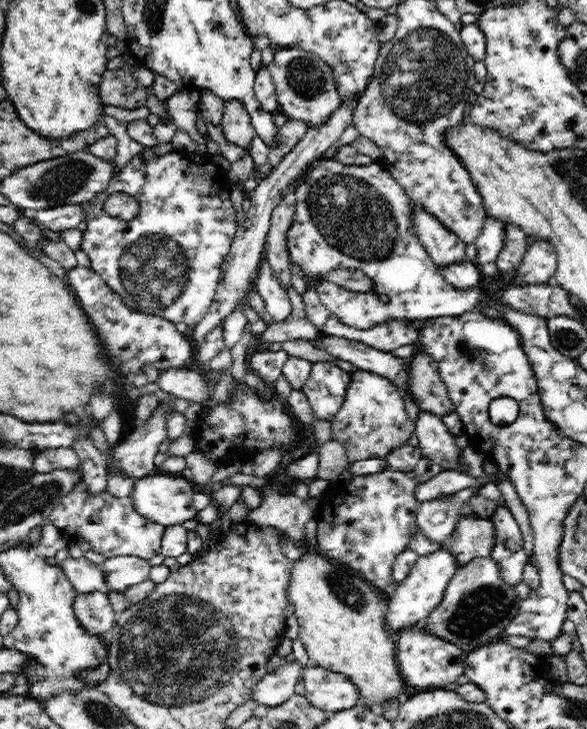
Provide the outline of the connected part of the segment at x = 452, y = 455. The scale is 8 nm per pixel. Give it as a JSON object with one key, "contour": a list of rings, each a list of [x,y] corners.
{"contour":[[[420,412],[414,423],[418,446],[423,456],[439,464],[443,470],[458,470],[461,448],[456,445],[456,436],[449,431],[445,422],[442,422],[441,417],[431,412]]]}

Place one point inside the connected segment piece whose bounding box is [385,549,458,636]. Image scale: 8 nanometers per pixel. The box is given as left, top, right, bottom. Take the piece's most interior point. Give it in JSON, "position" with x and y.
{"position":[416,597]}

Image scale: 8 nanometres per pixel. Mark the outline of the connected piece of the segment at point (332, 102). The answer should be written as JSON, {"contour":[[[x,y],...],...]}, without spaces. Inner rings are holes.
{"contour":[[[298,47],[275,50],[267,70],[276,86],[276,97],[281,112],[289,119],[300,120],[308,127],[315,127],[328,122],[330,116],[340,108],[342,101],[333,71],[318,55],[298,49]]]}

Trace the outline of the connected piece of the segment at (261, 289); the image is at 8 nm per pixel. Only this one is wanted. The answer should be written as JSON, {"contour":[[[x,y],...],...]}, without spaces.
{"contour":[[[265,255],[260,262],[254,283],[273,322],[282,322],[290,314],[292,305],[288,299],[286,288],[283,288],[273,274]]]}

